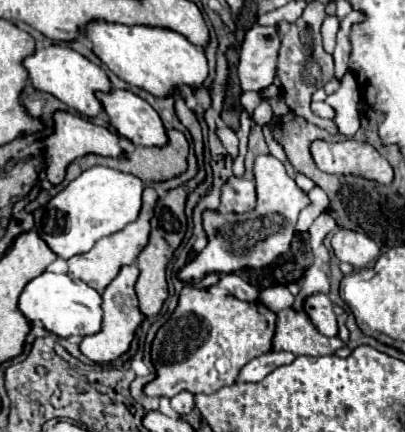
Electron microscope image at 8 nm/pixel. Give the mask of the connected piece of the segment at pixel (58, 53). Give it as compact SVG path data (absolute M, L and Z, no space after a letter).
M50 44L50 46L40 48L34 54L30 54L22 64L28 72L30 84L38 92L46 92L46 94L56 96L58 100L62 100L64 104L68 104L70 108L78 110L84 116L96 116L102 110L94 92L96 90L108 92L110 90L110 80L100 66L92 64L82 54L78 54L76 50L72 50L68 46L60 46L60 44Z

